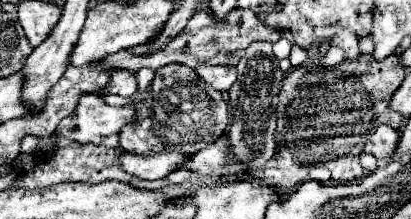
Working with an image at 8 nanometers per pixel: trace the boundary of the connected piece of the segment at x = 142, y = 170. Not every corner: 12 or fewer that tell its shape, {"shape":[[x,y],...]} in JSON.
{"shape":[[124,152],[120,166],[142,180],[160,180],[182,168],[190,154]]}

